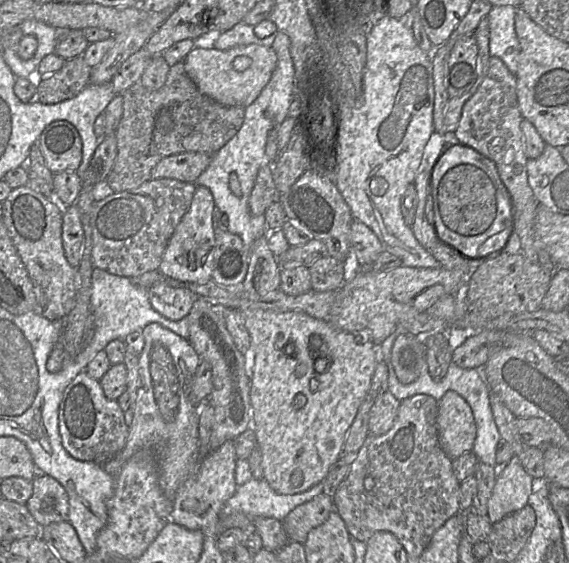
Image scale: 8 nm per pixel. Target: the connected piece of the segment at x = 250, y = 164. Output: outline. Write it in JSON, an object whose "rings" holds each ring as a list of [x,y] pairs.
{"rings":[[[241,21],[231,29],[208,38],[210,46],[218,50],[228,50],[236,46],[249,44],[267,47],[271,46],[277,55],[277,65],[268,84],[264,87],[259,96],[245,108],[244,121],[239,131],[213,155],[210,164],[195,182],[196,185],[205,186],[211,191],[215,205],[228,217],[227,231],[242,239],[244,245],[249,249],[249,258],[251,245],[256,239],[268,234],[268,227],[264,217],[265,213],[258,216],[250,214],[248,199],[254,187],[258,171],[266,161],[265,150],[267,135],[271,129],[279,127],[280,124],[282,124],[290,115],[290,106],[295,100],[295,68],[290,54],[291,42],[288,35],[282,31],[278,31],[277,29],[276,33],[261,39],[255,35],[254,27],[255,26],[248,25]]]}

